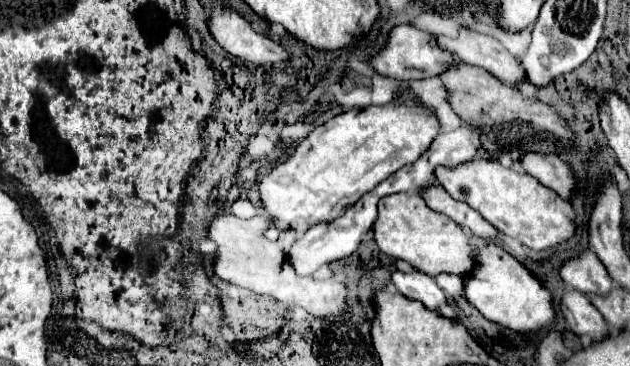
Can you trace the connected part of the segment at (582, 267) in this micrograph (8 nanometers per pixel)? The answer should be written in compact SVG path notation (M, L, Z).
M592 251L580 253L578 257L566 261L560 269L560 277L566 285L584 295L606 295L614 287L614 281L610 279L606 267Z

